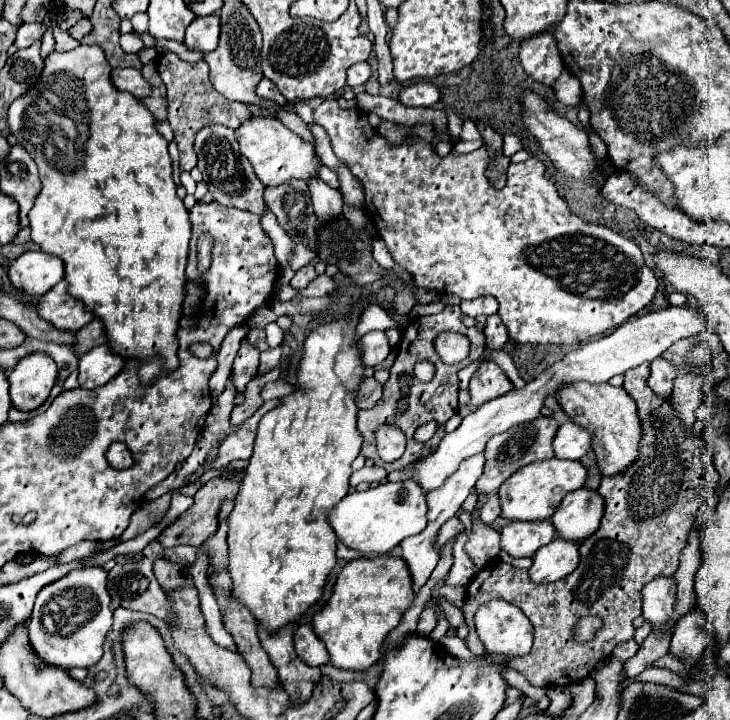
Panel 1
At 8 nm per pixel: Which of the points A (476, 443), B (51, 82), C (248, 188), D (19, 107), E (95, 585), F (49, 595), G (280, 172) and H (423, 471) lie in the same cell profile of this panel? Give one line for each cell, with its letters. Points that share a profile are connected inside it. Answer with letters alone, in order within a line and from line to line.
A H
B D
C
E F
G

